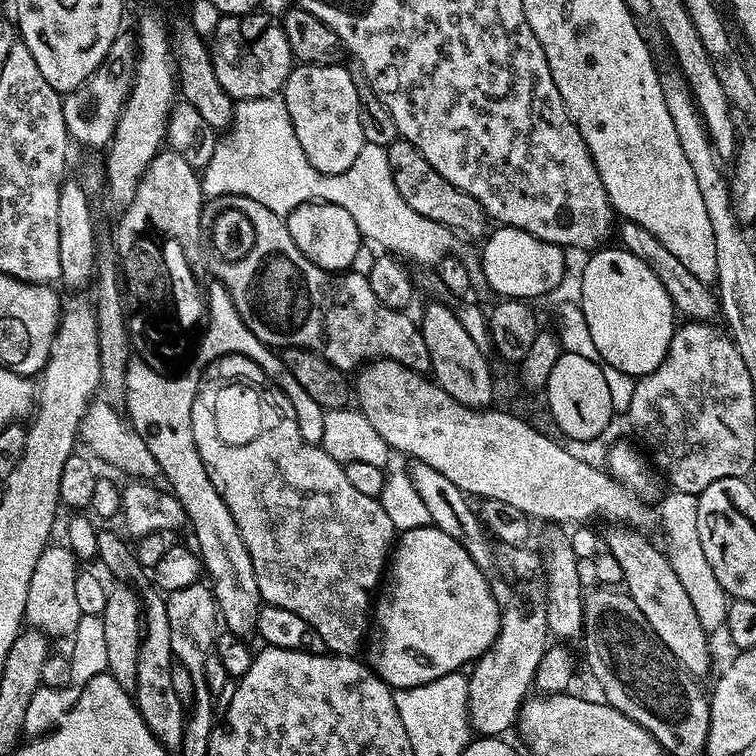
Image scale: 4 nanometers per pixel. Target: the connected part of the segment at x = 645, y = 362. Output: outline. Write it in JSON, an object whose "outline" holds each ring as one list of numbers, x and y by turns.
{"outline":[[616,248,609,252,597,251,593,255,597,256,585,266,578,303,586,314,590,334,594,334,594,346,598,346,600,360,608,368,617,368,622,370,622,374,633,378,649,376,654,374,654,370,658,370,658,366,662,366,662,362,666,362,670,342,678,327,676,301,672,299,666,286,662,286,658,274,649,264,642,262,642,258,638,258,633,252]]}

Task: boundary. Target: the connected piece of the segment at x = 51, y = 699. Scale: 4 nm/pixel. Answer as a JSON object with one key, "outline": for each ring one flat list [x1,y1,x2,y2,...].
{"outline":[[83,616,78,622,78,630,74,637,72,652,70,651,70,680,73,685,67,688,41,687,38,694,34,694,34,702,30,702,30,710,26,710,25,733,29,737,39,738,47,733,56,731,68,719,69,710,75,706,80,698,81,690,96,676,103,676,108,672,106,658,106,626,99,616]]}

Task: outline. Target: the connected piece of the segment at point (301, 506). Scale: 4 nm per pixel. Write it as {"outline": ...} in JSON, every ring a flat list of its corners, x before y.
{"outline":[[275,388,272,394,272,404,260,406,260,426,256,432,256,438,252,440,254,446,250,448,226,448,218,458,212,462,212,450,206,450,206,434,204,434,204,410,199,402,195,402,192,425,194,426,194,442,198,446,198,454,202,454,202,462,212,473,212,480,216,489,222,494,226,506,230,506,230,514,234,514,234,522,238,522,238,530,242,534,242,542,246,542,246,550,250,550,250,558,254,562,254,574,258,578,258,590,261,601,265,605,282,610,290,610,290,614,298,614,302,622,306,622,322,638,325,649,333,656,347,656,356,658,361,655,366,644,366,637,370,632,370,613,374,608,374,597,381,587,386,576,386,569,390,564,390,557,393,555,394,545,398,540,398,533,394,522,390,522,390,514,380,505,379,499,367,497,357,491,345,472,345,465,334,462,330,454,324,452,323,447,315,444,308,444,306,438,302,438,302,430,298,426,298,418,290,398,281,388]]}

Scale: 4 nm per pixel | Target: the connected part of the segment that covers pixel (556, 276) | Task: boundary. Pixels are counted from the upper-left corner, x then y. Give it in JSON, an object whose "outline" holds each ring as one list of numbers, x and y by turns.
{"outline":[[497,227,487,237,484,246,484,276,500,298,535,302,539,296,550,295,568,272,565,249,557,244,542,242,538,237,517,228]]}

